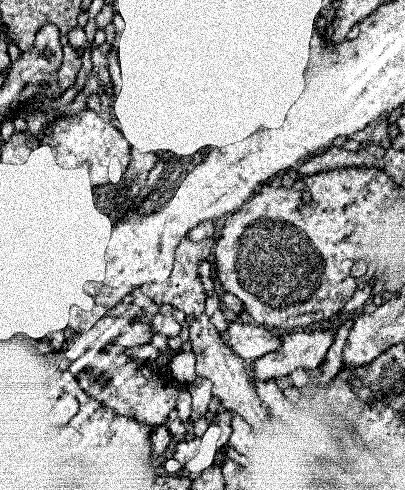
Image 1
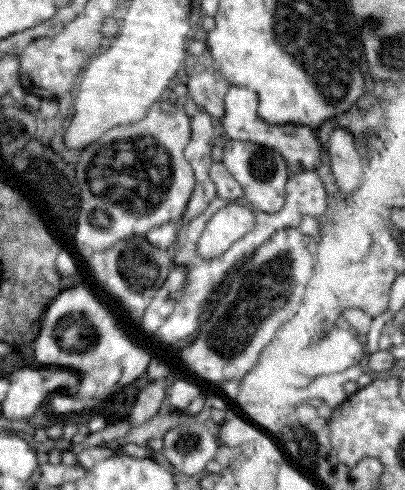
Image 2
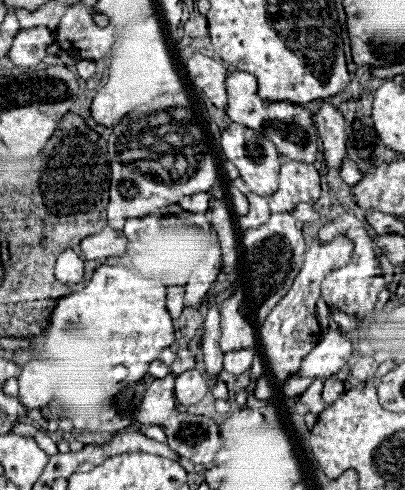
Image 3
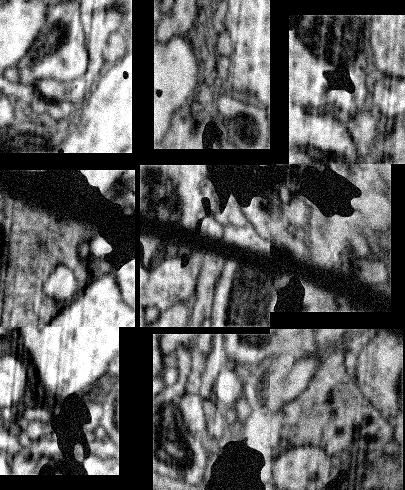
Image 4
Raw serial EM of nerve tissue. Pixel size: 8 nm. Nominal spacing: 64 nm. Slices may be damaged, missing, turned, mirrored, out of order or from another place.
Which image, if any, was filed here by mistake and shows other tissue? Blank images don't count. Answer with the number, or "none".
1

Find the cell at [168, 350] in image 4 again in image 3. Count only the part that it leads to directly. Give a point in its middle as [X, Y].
[202, 277]

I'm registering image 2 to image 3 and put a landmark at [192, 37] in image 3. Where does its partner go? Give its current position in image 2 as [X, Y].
[195, 55]

